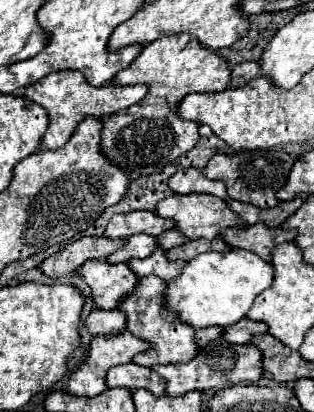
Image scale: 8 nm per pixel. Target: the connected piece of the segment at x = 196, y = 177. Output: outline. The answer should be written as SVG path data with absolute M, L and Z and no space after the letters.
M189 167L189 169L181 169L177 171L171 179L169 179L169 187L179 193L179 195L187 195L187 193L209 193L221 199L227 199L227 189L223 181L211 181L203 175L201 169Z

